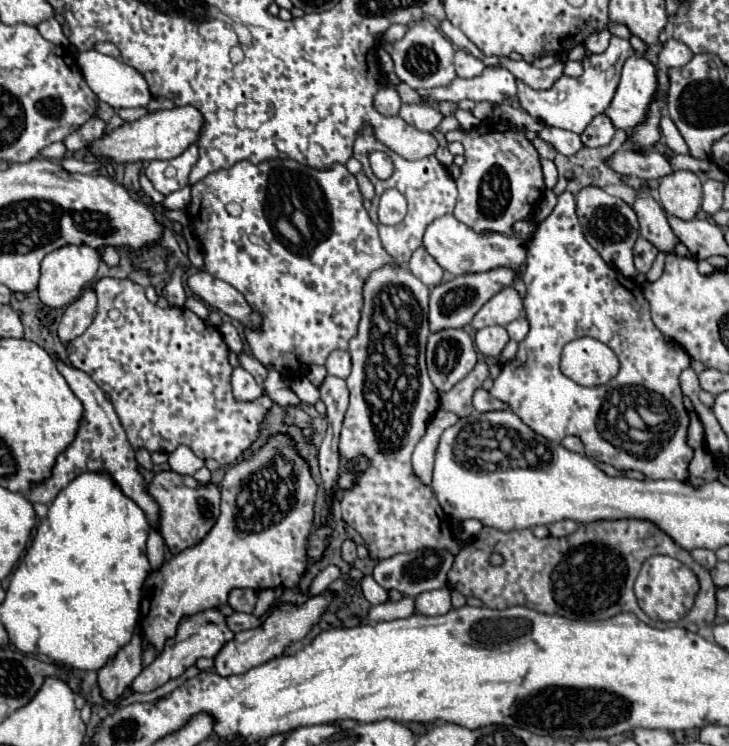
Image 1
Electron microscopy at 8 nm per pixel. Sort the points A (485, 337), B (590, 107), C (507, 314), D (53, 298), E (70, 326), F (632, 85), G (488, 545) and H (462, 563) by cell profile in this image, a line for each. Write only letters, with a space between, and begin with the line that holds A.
A
B
C
D
E
F
G H

